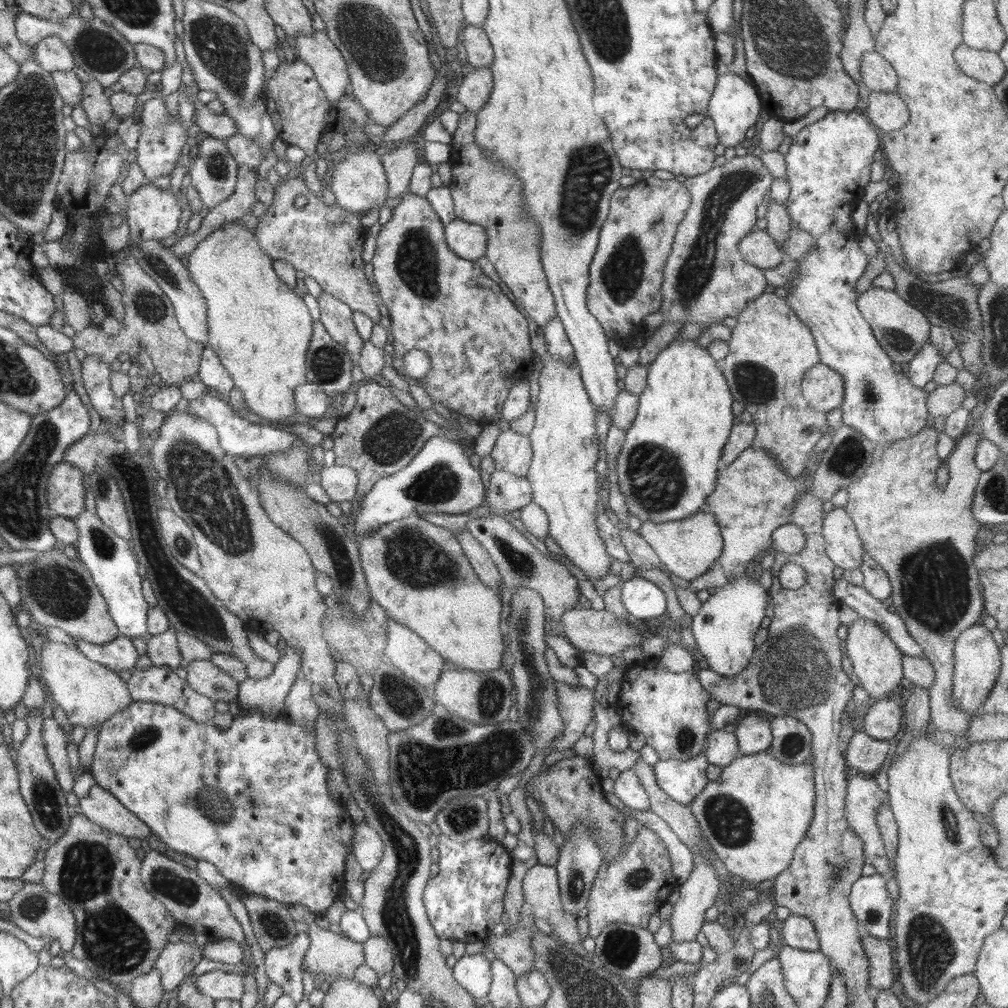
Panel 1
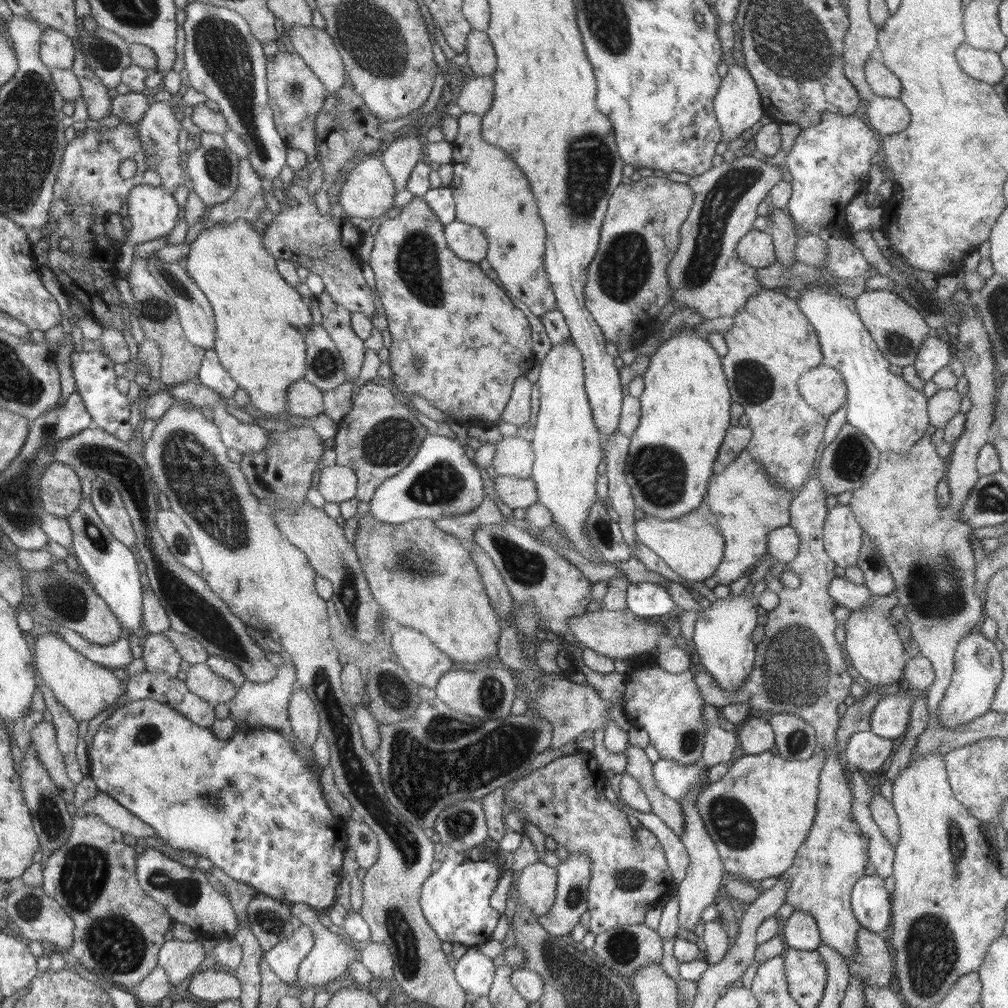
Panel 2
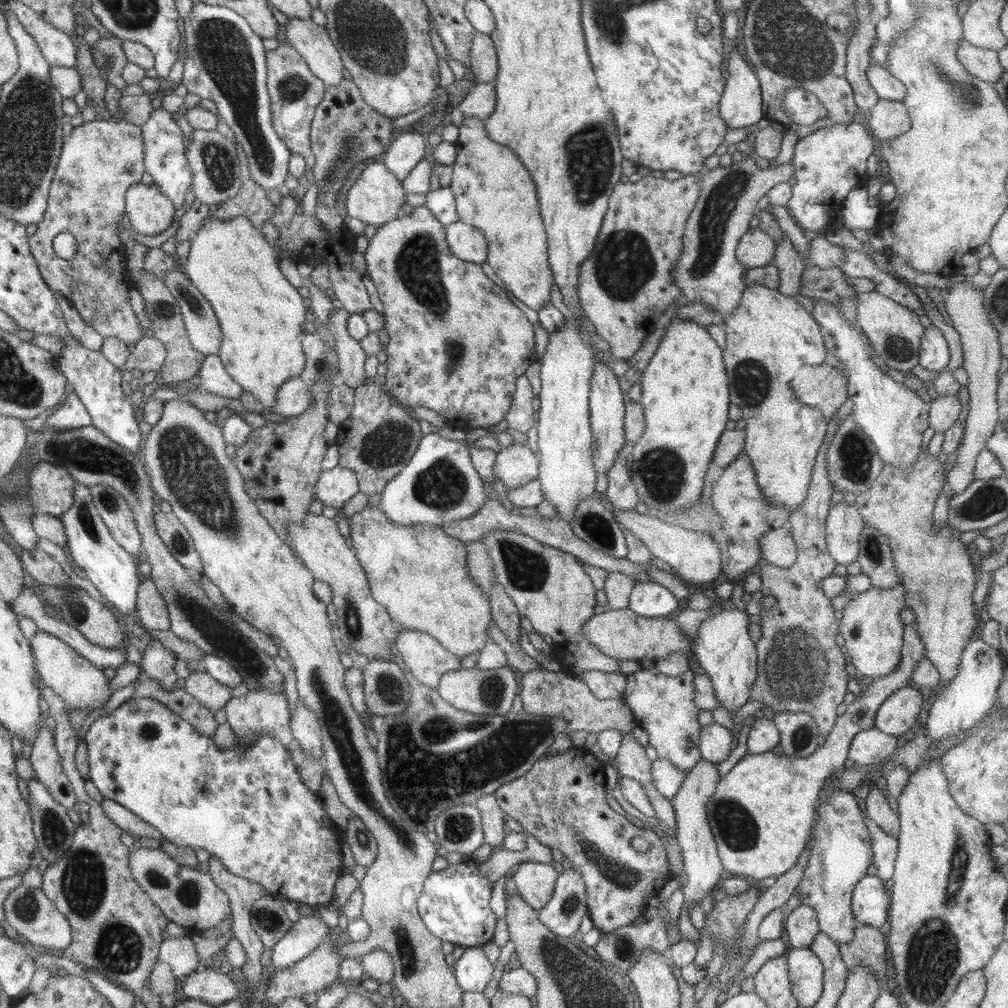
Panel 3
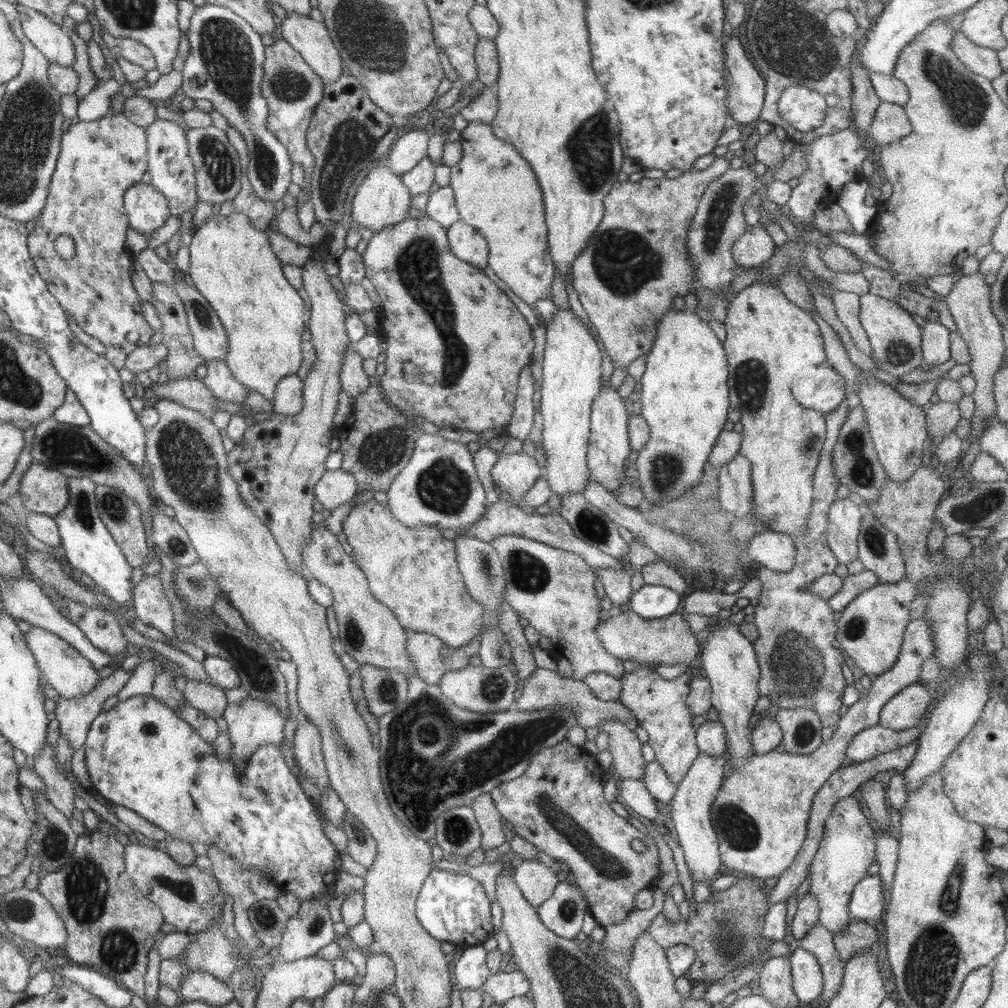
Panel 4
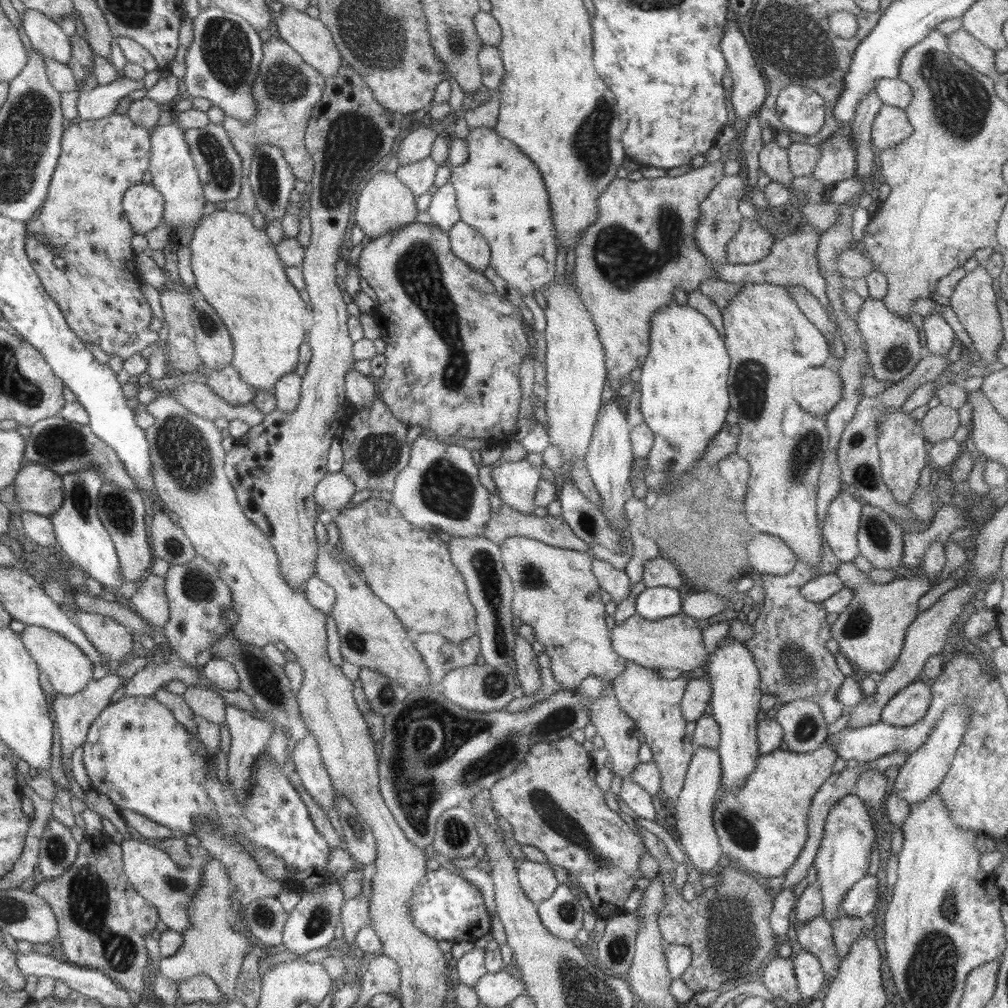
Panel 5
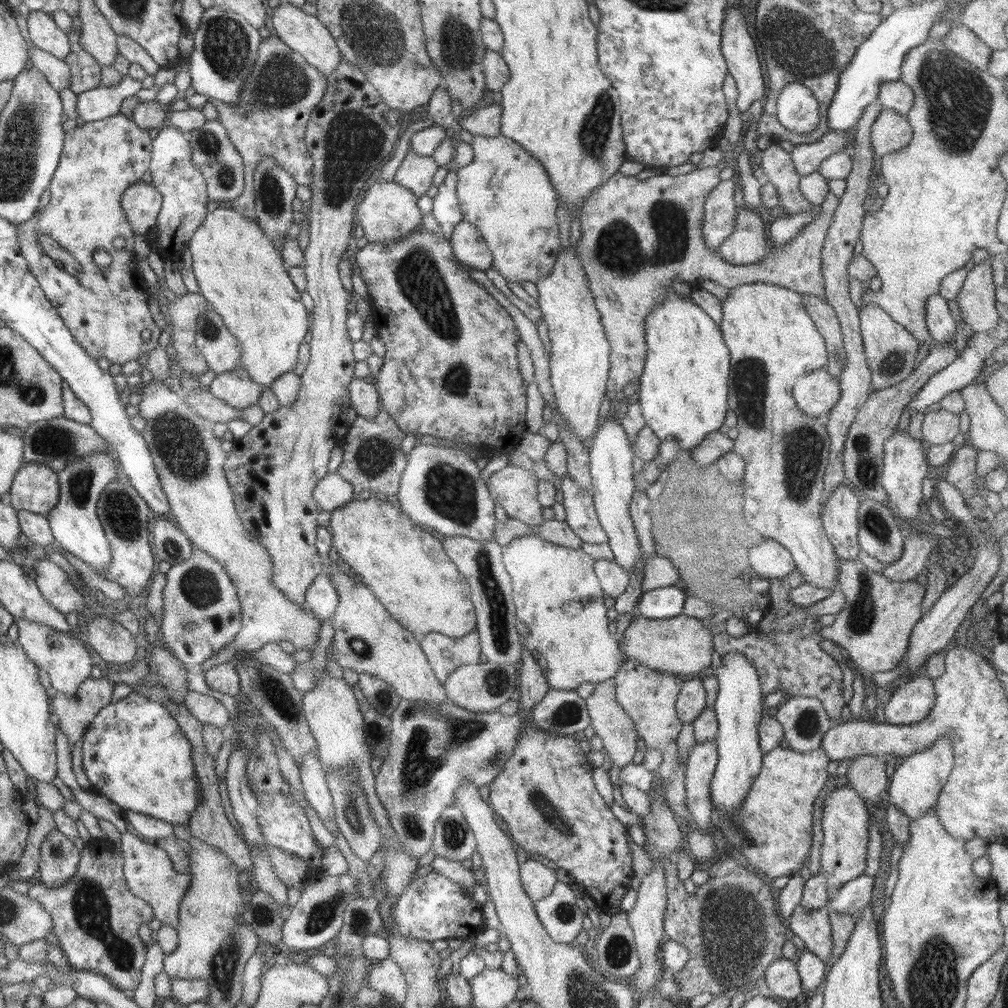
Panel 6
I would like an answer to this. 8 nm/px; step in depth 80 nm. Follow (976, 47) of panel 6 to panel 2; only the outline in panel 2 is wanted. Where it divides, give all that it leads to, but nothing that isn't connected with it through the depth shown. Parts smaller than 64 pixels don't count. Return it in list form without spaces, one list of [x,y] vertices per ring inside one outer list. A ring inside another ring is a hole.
[[[964,41],[956,49],[955,57],[962,70],[976,80],[994,86],[1004,78],[1006,68],[999,53],[993,50],[977,49]]]

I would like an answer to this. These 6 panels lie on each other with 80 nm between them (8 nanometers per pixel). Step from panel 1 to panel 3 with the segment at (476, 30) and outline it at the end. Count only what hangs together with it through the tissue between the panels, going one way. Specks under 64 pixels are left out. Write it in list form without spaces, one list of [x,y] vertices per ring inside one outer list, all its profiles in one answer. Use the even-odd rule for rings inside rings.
[[[476,31],[472,37],[470,52],[470,77],[478,82],[493,83],[497,77],[498,65],[497,50],[491,35]]]

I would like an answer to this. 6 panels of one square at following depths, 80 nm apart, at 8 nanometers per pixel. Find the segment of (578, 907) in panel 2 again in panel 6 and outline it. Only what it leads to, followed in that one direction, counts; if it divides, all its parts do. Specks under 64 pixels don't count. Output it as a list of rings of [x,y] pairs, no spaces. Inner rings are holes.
[[[557,880],[546,898],[533,901],[540,923],[556,943],[575,945],[575,939],[583,929],[584,913],[576,904],[575,894],[569,883]]]

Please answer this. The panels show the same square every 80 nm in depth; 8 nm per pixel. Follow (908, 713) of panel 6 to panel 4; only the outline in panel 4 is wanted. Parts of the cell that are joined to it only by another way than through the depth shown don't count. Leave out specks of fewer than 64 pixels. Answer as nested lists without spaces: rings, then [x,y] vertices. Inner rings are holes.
[[[912,683],[882,707],[879,725],[897,731],[915,727],[922,720],[930,703],[930,695],[924,685]]]

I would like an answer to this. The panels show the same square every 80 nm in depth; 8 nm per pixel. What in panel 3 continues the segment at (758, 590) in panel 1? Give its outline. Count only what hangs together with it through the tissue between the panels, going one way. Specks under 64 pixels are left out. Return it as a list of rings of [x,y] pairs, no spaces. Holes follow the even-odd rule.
[[[722,607],[720,613],[711,612],[700,625],[697,638],[691,641],[700,666],[712,681],[719,706],[724,706],[728,713],[742,709],[751,700],[749,696],[757,679],[757,648],[748,634],[749,615],[738,608]]]

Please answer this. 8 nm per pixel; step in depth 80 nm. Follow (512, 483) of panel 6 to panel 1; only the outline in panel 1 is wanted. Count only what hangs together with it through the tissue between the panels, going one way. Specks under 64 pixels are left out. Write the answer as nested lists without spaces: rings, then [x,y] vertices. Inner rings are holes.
[[[511,429],[502,432],[490,453],[496,470],[526,477],[532,461],[529,436]]]

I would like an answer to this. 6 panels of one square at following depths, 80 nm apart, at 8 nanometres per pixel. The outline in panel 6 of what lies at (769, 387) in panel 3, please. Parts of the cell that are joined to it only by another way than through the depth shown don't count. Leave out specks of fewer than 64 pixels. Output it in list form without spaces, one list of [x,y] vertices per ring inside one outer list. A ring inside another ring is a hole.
[[[755,282],[752,284],[741,284],[740,286],[734,287],[730,294],[721,302],[723,308],[723,319],[719,325],[724,342],[729,348],[731,359],[730,359],[730,372],[728,381],[728,406],[729,410],[734,412],[738,417],[737,424],[737,438],[733,452],[744,460],[746,468],[744,468],[744,482],[742,483],[742,490],[740,494],[744,498],[743,505],[743,519],[751,526],[752,529],[757,530],[764,538],[771,538],[779,542],[782,546],[790,551],[793,556],[796,570],[802,573],[802,579],[806,585],[810,587],[818,588],[835,588],[839,585],[838,582],[838,562],[839,556],[836,554],[828,535],[826,534],[825,528],[823,527],[821,511],[824,501],[827,500],[824,496],[824,472],[828,465],[828,454],[830,451],[831,441],[827,435],[827,429],[824,424],[819,421],[817,417],[810,417],[804,414],[796,404],[794,396],[792,396],[792,390],[796,386],[796,382],[810,374],[815,370],[824,368],[828,362],[827,348],[822,338],[822,335],[818,332],[814,321],[810,318],[808,311],[805,307],[803,296],[797,293],[795,290],[790,290],[781,286],[776,286],[772,283]]]

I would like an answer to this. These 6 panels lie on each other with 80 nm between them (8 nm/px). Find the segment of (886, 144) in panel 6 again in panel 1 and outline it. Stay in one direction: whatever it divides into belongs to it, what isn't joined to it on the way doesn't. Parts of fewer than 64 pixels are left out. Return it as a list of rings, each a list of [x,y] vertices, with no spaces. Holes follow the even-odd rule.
[[[870,92],[869,120],[883,133],[898,132],[909,122],[909,110],[898,93]]]

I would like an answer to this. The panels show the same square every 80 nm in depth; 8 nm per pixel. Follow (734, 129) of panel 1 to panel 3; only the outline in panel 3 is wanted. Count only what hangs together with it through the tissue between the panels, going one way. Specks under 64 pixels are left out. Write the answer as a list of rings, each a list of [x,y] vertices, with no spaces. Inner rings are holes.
[[[734,44],[727,46],[724,68],[730,77],[725,80],[720,99],[720,116],[727,128],[746,128],[765,116],[758,77],[734,47]]]

